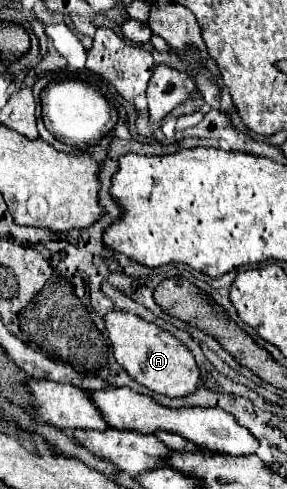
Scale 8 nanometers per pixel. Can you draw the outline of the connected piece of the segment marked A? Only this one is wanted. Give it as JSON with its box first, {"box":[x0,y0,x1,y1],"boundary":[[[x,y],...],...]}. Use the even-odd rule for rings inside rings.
{"box":[104,310,200,398],"boundary":[[[110,310],[104,316],[104,328],[108,332],[108,340],[114,350],[116,362],[142,386],[154,390],[158,394],[176,398],[188,396],[196,390],[200,382],[200,370],[192,358],[192,352],[170,332],[158,328],[152,322],[142,320],[136,314]]]}

